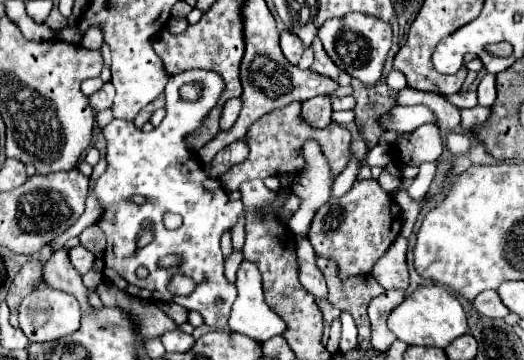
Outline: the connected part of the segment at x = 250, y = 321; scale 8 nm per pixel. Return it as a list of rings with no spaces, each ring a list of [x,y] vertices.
[[[246,259],[240,263],[240,269],[236,273],[236,289],[238,289],[238,297],[236,297],[236,301],[232,305],[232,311],[230,311],[230,317],[228,317],[230,331],[248,335],[250,339],[256,339],[258,343],[264,343],[266,339],[270,339],[274,335],[282,335],[286,325],[264,301],[262,277],[260,277],[260,271],[258,271],[256,263],[246,261]]]

